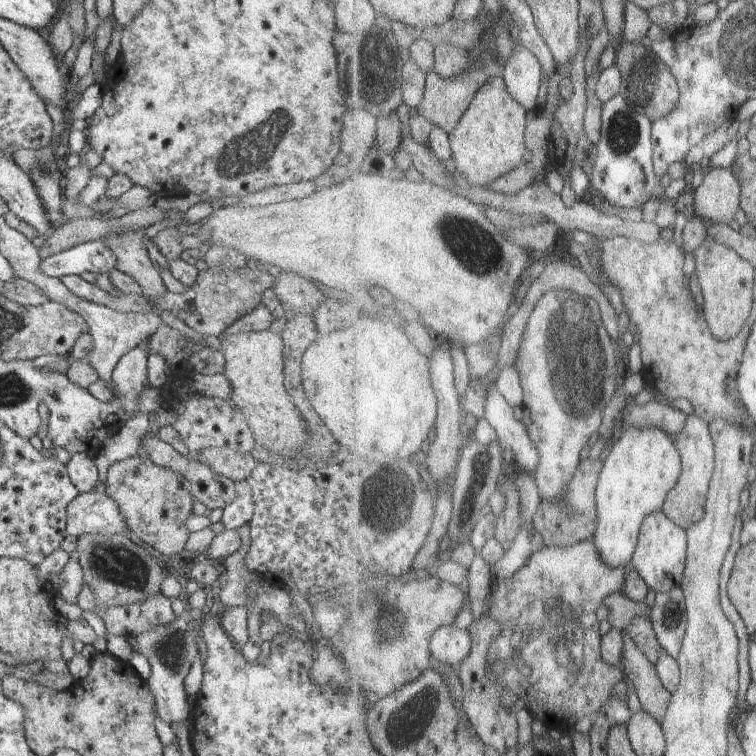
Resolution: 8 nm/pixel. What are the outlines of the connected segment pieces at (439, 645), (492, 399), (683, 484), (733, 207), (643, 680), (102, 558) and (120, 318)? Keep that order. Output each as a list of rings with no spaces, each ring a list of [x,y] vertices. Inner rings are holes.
[[[446,625],[436,631],[431,647],[437,660],[455,669],[472,654],[475,638],[468,629]]]
[[[494,383],[489,390],[485,417],[492,421],[506,448],[515,452],[515,460],[521,470],[536,473],[542,462],[542,453],[531,437],[529,426],[516,418],[514,405]]]
[[[698,414],[692,416],[680,438],[680,450],[684,454],[684,475],[681,476],[678,486],[671,492],[663,510],[672,517],[672,520],[690,530],[694,525],[702,522],[707,515],[711,484],[717,469],[717,444],[711,423]]]
[[[732,166],[716,167],[705,175],[695,196],[696,216],[709,222],[732,224],[743,206],[743,182]]]
[[[630,631],[624,632],[626,640],[622,666],[627,677],[636,685],[643,709],[664,724],[675,695],[660,676],[658,665],[640,648]]]
[[[86,534],[77,538],[76,552],[84,572],[82,590],[77,605],[84,612],[143,603],[148,597],[160,594],[163,574],[157,560],[124,534]]]
[[[92,303],[90,312],[86,312],[83,318],[90,327],[89,333],[93,336],[95,342],[94,348],[88,356],[88,361],[99,375],[99,378],[105,380],[113,390],[111,376],[114,367],[122,356],[130,352],[134,347],[141,346],[157,331],[158,318],[154,320],[152,316],[146,316],[146,312],[142,311],[139,313],[134,311],[123,313],[120,310],[113,310],[105,305],[97,305],[96,303]]]

